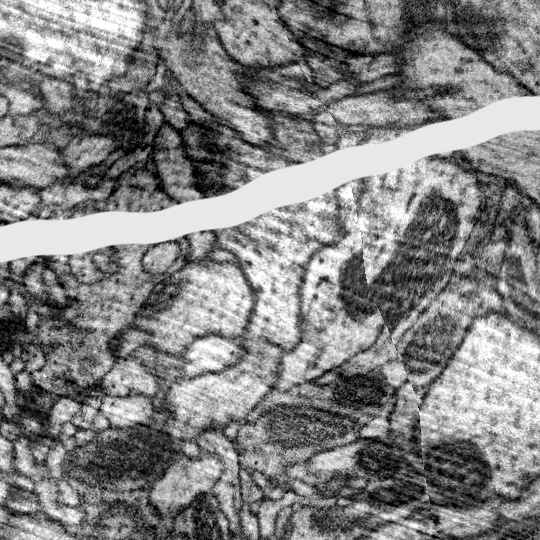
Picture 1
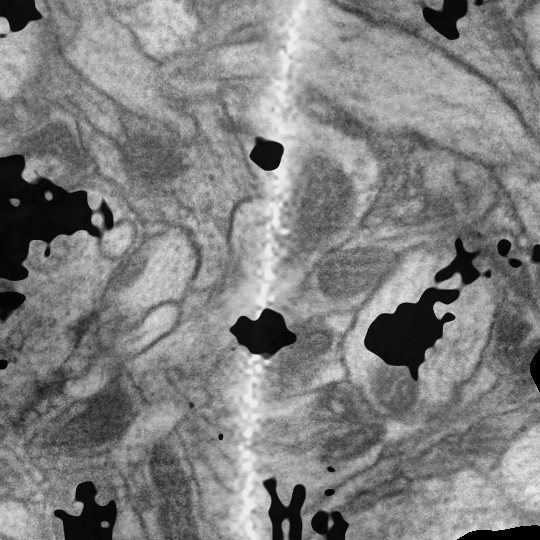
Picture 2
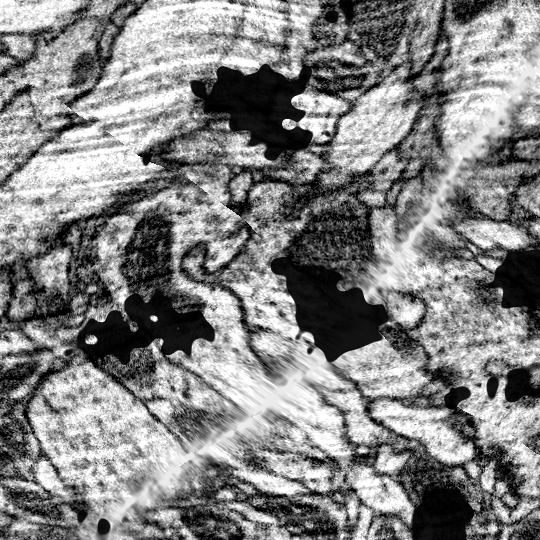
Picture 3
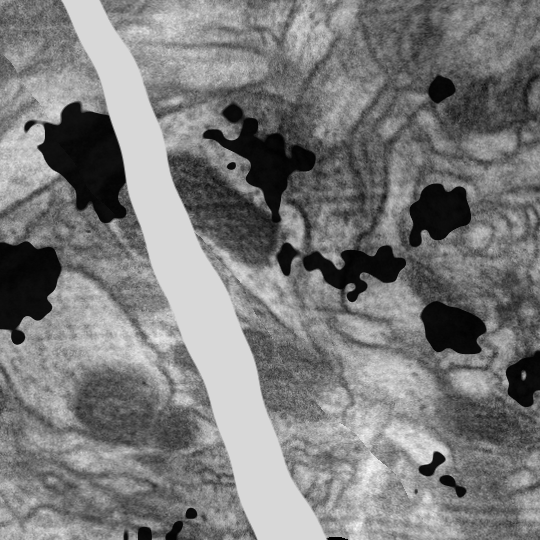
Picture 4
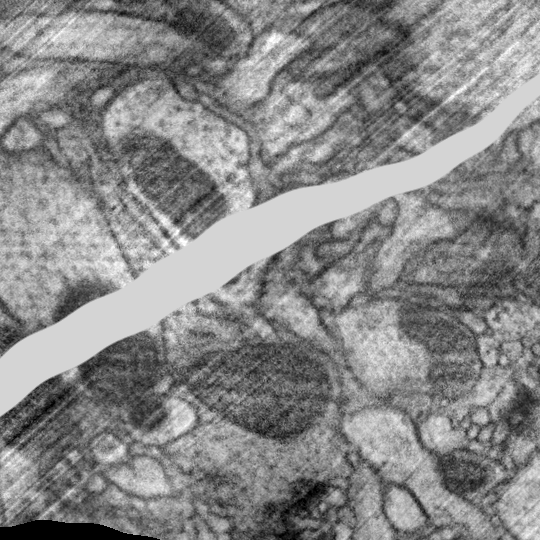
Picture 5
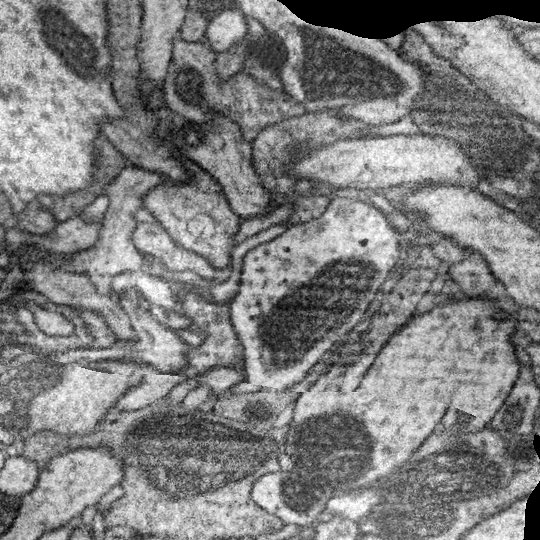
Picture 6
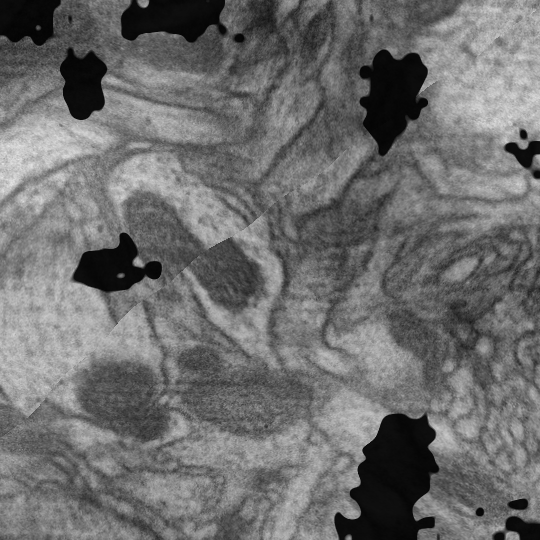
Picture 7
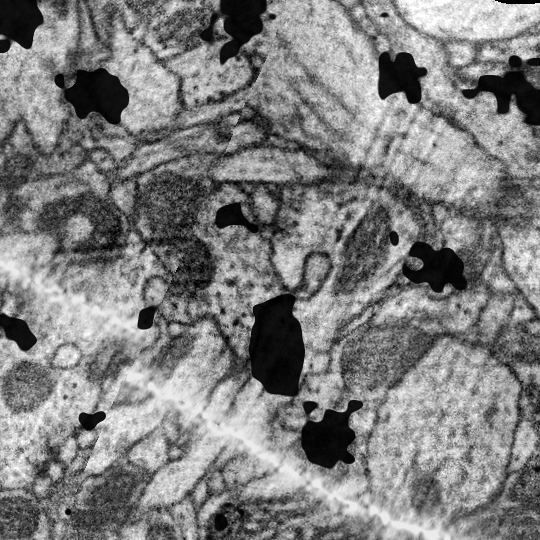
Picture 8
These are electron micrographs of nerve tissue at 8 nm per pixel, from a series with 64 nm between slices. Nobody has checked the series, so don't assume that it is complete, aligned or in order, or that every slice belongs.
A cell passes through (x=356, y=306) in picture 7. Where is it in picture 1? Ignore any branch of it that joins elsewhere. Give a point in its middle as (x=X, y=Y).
(x=170, y=163)

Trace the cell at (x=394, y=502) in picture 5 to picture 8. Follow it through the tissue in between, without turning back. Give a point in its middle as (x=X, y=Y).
(x=373, y=243)

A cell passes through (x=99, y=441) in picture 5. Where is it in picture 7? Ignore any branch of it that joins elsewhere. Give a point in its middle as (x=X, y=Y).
(x=103, y=463)

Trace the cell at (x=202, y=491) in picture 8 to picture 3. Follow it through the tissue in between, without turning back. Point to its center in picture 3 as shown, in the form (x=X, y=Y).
(x=352, y=502)

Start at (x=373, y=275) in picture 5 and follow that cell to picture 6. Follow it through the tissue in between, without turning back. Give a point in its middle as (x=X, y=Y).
(x=113, y=254)

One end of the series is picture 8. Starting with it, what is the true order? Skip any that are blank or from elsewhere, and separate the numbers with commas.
8, 3, 2, 1, 4, 7, 6, 5

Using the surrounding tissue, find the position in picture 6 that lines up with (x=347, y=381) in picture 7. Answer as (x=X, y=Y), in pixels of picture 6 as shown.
(x=109, y=421)

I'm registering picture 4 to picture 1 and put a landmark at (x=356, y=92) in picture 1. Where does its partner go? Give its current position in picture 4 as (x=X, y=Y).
(x=258, y=47)

